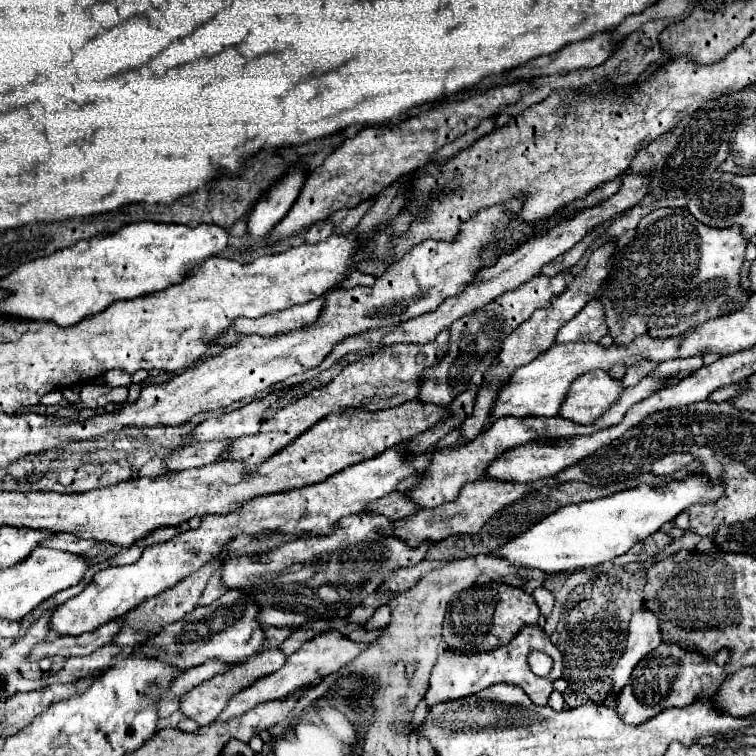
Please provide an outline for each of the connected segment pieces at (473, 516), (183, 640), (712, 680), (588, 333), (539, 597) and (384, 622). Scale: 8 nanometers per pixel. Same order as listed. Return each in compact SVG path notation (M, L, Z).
M500 480L468 482L468 484L460 490L460 496L458 496L454 502L448 502L448 504L442 504L442 506L438 506L438 508L430 508L430 510L428 510L428 508L420 508L420 510L416 510L416 512L410 514L410 516L406 516L406 518L402 518L402 520L398 520L398 522L392 522L392 530L390 530L390 532L392 532L394 538L404 540L410 548L418 548L424 540L440 542L440 540L444 540L444 538L448 538L448 536L454 536L454 534L478 534L478 530L484 526L484 522L488 522L488 518L490 518L496 510L500 510L500 508L504 508L504 506L516 502L518 498L522 498L522 496L528 494L528 492L532 492L530 484L500 482Z
M228 590L222 598L210 606L196 606L182 620L176 620L162 628L154 638L136 650L136 654L146 654L184 672L196 666L202 666L208 660L220 660L222 664L238 664L260 652L264 644L262 626L256 622L256 606L252 598L242 592Z
M660 644L656 650L652 650L652 654L638 662L636 670L632 672L632 682L628 682L628 686L620 692L620 698L616 698L618 716L624 718L624 724L640 726L670 706L682 708L696 698L712 698L722 680L726 680L724 666L728 658L730 654L726 650L718 652L714 660L704 660L702 654L684 652L672 644Z
M594 298L572 318L566 322L560 332L556 334L556 344L566 344L566 342L598 342L608 330L604 322L604 312L600 306L600 300Z
M536 588L536 592L532 596L534 596L534 600L536 600L538 608L540 608L540 614L548 618L550 612L552 612L552 606L554 606L552 594L548 594L548 590L544 590L544 588Z
M388 605L380 606L373 616L364 624L364 628L367 630L384 628L388 625L391 618L391 610Z

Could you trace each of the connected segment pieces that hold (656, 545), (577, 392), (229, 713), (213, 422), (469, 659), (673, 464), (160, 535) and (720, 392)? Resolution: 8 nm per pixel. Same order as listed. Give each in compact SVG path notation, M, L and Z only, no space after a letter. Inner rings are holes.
M656 532L652 536L648 536L646 540L638 542L634 548L630 548L626 554L618 556L612 564L628 564L628 562L642 562L642 564L650 564L650 560L672 540L670 534L664 534L664 532Z
M604 370L580 374L568 388L558 416L576 424L592 424L620 398L622 386Z
M324 632L314 636L312 640L304 642L300 646L298 652L290 654L284 662L284 666L278 672L272 672L260 680L256 680L248 690L240 690L238 694L234 694L228 702L228 706L218 714L218 718L222 720L230 720L234 716L240 716L244 712L248 712L250 708L254 708L256 704L262 702L270 702L270 700L284 700L288 698L292 692L304 688L304 686L314 686L318 682L322 682L328 674L340 670L342 666L346 666L350 660L354 660L362 650L366 650L368 644L358 644L348 640L346 636L342 636L340 632Z
M280 388L274 394L254 400L246 404L240 410L222 414L222 416L212 416L196 426L196 430L190 434L192 442L210 442L210 440L234 440L242 436L256 434L260 430L260 422L264 420L264 412L268 406L278 398L278 394L288 392L288 388Z
M526 626L524 630L520 630L520 634L508 646L502 646L500 650L492 650L490 654L454 654L452 652L452 658L448 658L448 654L444 654L444 650L442 650L440 656L438 656L438 662L432 670L432 676L430 676L430 690L426 694L426 704L428 704L428 708L432 708L438 702L466 698L466 696L472 696L472 694L492 686L492 684L506 682L506 684L516 684L516 686L524 688L524 692L528 694L528 698L536 706L546 706L548 696L554 690L552 684L560 676L562 676L562 654L560 654L560 650L550 642L546 632L542 632L538 626ZM532 650L542 650L542 652L552 656L554 668L548 676L540 678L540 676L532 674L532 670L528 668L528 654Z
M668 454L668 456L664 456L664 458L660 458L660 460L656 460L652 464L652 474L656 474L656 476L670 476L676 470L688 466L692 460L694 460L692 454Z
M168 526L168 528L160 528L160 530L154 530L152 534L146 534L144 538L136 540L136 546L140 548L146 548L146 546L152 546L152 544L160 544L160 542L166 542L170 538L174 538L180 530L176 526Z
M738 382L738 384L730 384L730 386L724 386L724 388L718 388L716 392L712 392L706 400L710 402L730 402L736 394L740 394L748 384L746 382Z

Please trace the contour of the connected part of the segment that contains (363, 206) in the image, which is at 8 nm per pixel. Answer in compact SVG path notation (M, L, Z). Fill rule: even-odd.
M368 198L368 200L362 200L358 206L354 208L342 208L338 212L334 212L330 216L330 220L334 222L336 226L336 234L348 234L350 230L354 230L360 222L360 218L368 212L368 208L374 204L374 198Z

